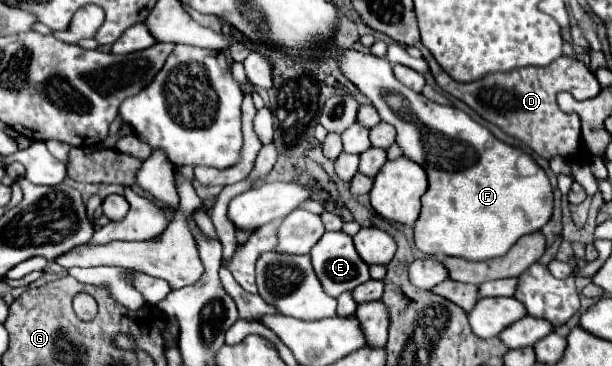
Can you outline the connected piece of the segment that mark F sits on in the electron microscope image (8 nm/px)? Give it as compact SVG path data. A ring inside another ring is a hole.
M337 48L333 60L345 78L375 104L381 120L397 128L403 156L419 162L429 176L429 188L421 198L423 208L415 222L415 246L421 252L429 256L469 252L461 258L489 260L507 254L521 236L541 230L551 220L553 188L549 178L541 168L533 176L523 176L517 168L519 148L497 140L463 110L435 104L397 82L385 58Z

